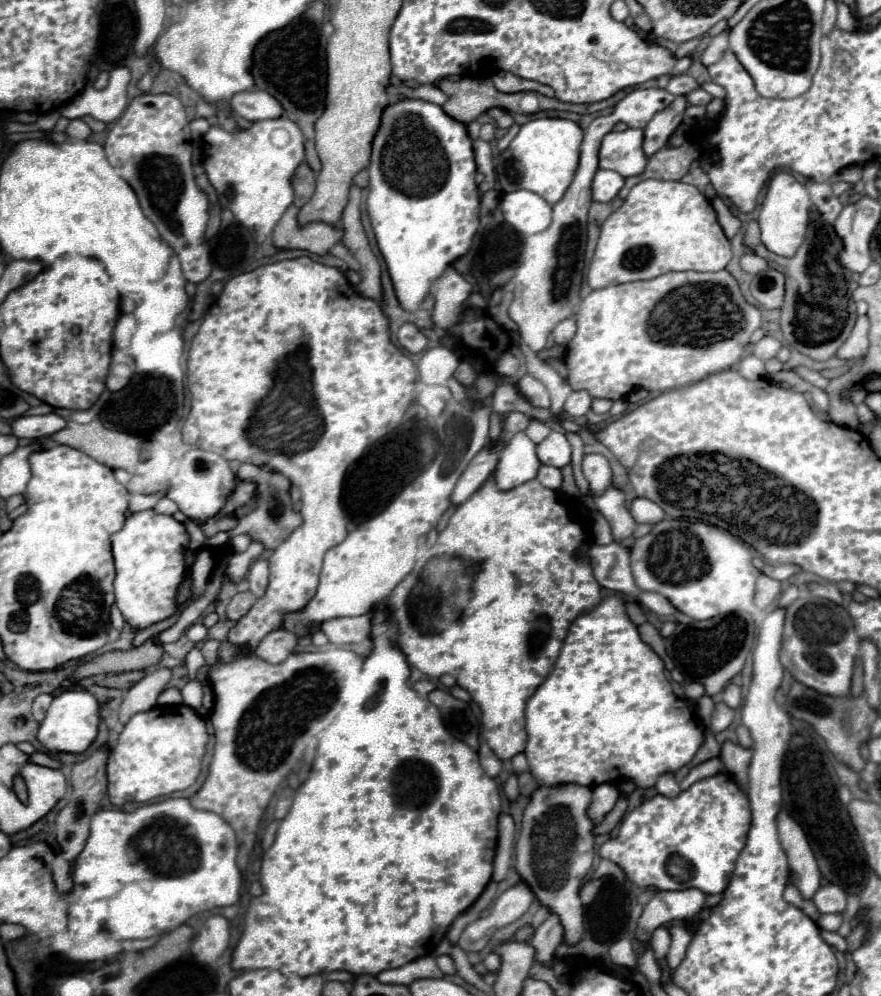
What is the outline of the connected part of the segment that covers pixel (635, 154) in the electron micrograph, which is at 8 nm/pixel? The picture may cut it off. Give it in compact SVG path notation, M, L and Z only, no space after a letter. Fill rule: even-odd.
M628 128L604 136L600 146L600 168L614 170L628 178L640 174L646 162L648 158L642 152L642 130Z

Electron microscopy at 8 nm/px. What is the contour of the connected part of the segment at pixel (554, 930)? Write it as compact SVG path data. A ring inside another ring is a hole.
M548 916L530 938L530 946L536 950L534 960L546 968L552 968L554 952L560 944L562 944L562 928L556 916Z

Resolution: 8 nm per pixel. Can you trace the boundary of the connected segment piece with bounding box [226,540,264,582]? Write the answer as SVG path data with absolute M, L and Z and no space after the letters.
M252 540L250 546L248 546L244 552L240 552L240 554L232 554L232 558L228 560L228 566L226 566L226 574L228 574L232 580L240 582L240 580L246 576L248 566L252 564L252 560L254 560L256 556L260 556L262 552L264 552L262 542Z

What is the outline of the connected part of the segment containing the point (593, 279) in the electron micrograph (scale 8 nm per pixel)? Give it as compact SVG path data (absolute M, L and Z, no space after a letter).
M644 180L636 184L622 206L604 220L590 262L588 284L592 290L598 290L608 284L650 280L674 270L716 272L726 268L730 258L732 248L716 220L716 212L694 186Z

